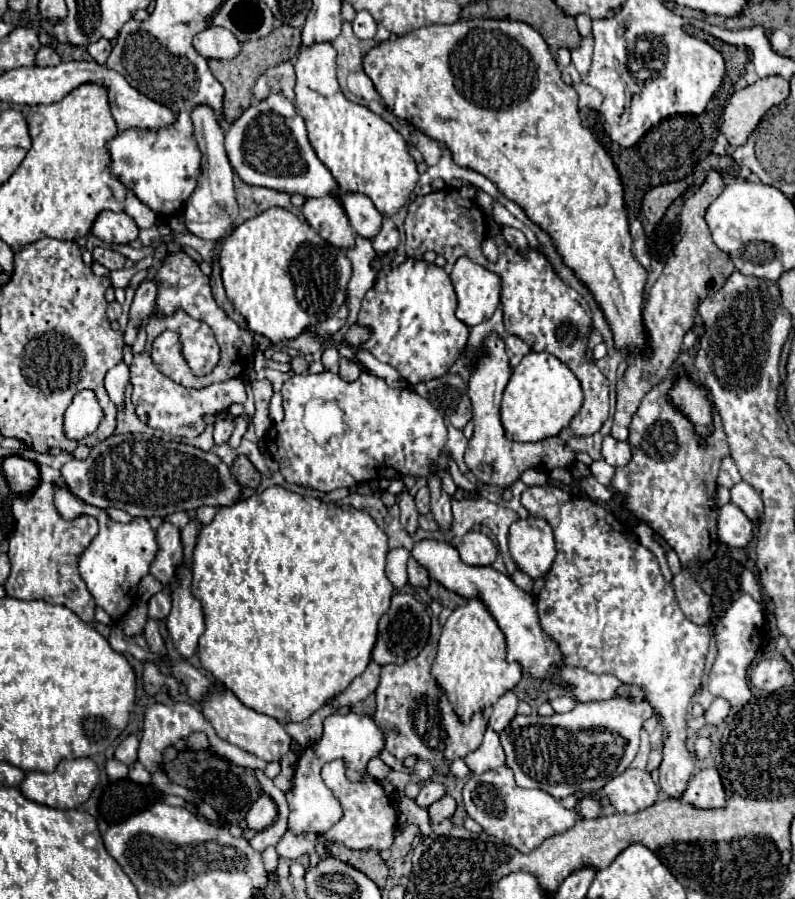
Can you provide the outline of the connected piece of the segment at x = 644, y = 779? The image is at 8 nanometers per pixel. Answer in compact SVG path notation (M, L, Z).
M628 768L624 774L608 782L600 794L608 796L618 812L634 814L652 806L658 800L660 788L652 780L650 772Z

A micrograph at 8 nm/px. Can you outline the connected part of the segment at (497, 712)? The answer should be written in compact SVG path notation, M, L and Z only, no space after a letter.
M508 692L504 694L494 706L492 706L492 716L490 716L490 728L496 730L496 732L502 732L510 720L516 716L516 704L518 704L518 698Z

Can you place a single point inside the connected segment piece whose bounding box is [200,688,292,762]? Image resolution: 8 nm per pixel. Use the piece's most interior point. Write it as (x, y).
(259, 734)

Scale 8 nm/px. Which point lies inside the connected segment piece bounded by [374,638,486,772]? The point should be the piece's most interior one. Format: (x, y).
(414, 713)

